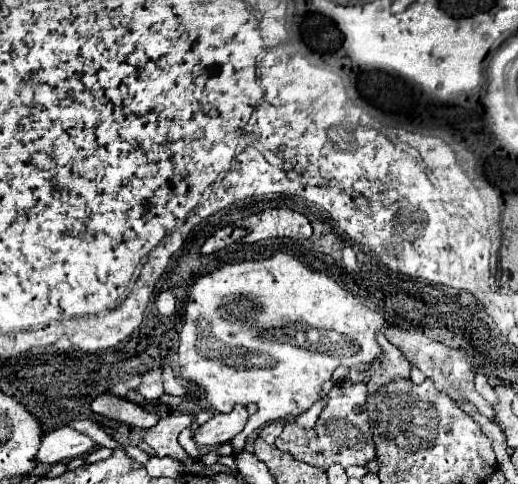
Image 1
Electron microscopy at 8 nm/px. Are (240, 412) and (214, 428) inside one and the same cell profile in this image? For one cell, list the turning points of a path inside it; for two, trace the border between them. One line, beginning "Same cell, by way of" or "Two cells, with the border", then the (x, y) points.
Same cell, by way of (231, 424)

